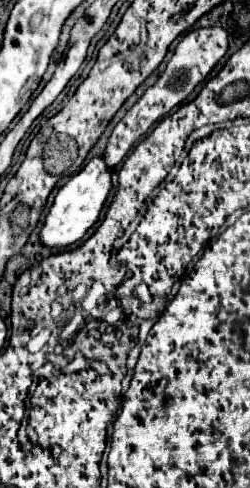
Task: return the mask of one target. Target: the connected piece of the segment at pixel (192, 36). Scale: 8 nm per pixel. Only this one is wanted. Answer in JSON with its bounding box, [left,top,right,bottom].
[104,26,228,168]

